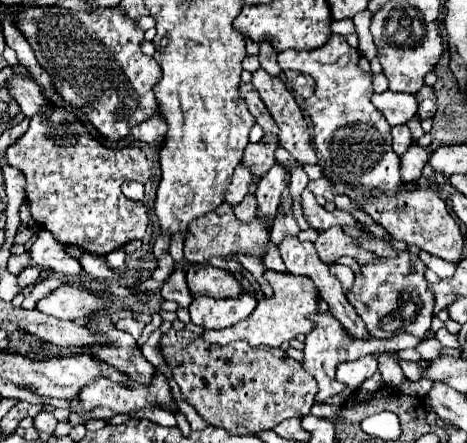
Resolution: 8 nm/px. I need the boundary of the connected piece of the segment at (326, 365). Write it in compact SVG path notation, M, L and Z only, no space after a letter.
M314 314L312 320L316 322L316 328L306 336L306 348L304 348L304 360L302 360L302 368L308 370L316 382L318 382L318 392L316 392L316 404L340 394L344 390L344 384L340 384L336 380L336 368L338 364L346 362L346 360L358 360L360 356L372 354L372 352L396 352L396 350L404 350L404 348L416 348L420 338L410 336L410 334L400 334L398 338L388 338L388 340L376 340L376 338L368 338L366 344L354 344L352 338L344 336L344 328L340 328L340 322L332 316L332 314Z

